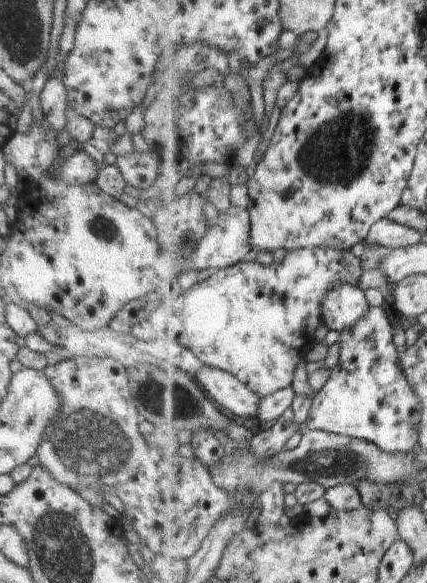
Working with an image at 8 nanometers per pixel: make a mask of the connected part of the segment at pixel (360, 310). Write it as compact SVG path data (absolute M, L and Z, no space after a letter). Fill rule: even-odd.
M342 284L338 288L329 290L328 296L324 305L324 323L330 330L344 333L350 326L358 324L360 320L368 313L370 309L370 302L367 292L358 287L358 284Z

